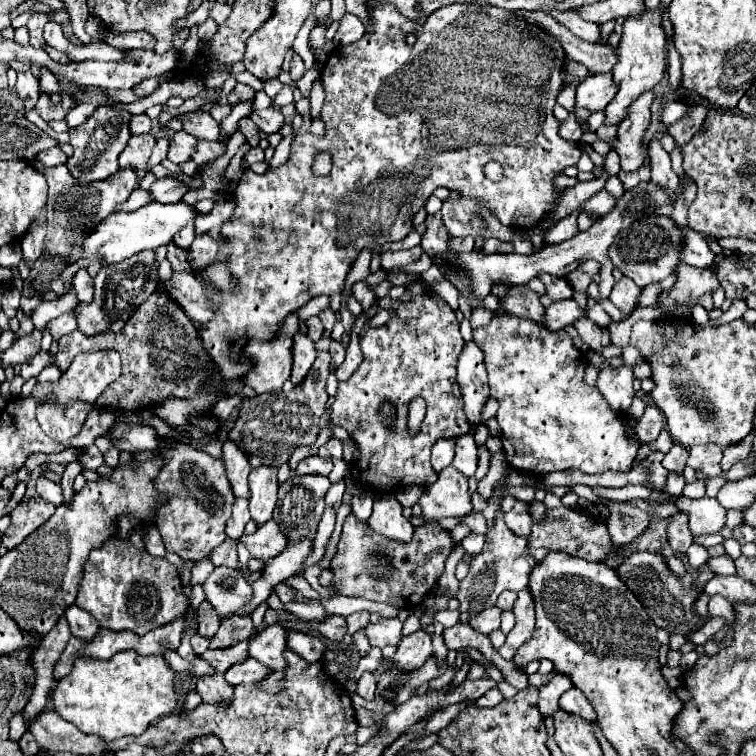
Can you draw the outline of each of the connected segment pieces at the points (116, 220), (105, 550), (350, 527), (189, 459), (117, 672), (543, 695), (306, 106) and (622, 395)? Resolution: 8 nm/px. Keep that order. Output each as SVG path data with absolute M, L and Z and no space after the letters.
M152 202L134 212L114 212L112 216L108 216L96 226L92 236L88 236L82 258L90 258L98 254L98 256L104 256L108 264L114 264L142 250L156 250L158 246L168 246L174 240L174 236L186 224L194 224L196 218L198 218L198 210L194 206L188 206L186 202L176 202L176 204Z
M112 536L100 548L94 548L84 564L84 574L80 582L80 590L76 596L76 606L88 610L102 628L108 630L130 630L136 634L146 634L156 626L168 624L180 618L188 608L188 598L182 592L182 582L176 566L172 566L166 558L154 558L148 550L136 550L128 538Z
M350 514L344 522L338 550L330 562L334 572L332 584L344 596L362 596L374 602L388 602L396 608L418 606L436 586L454 546L456 542L450 532L438 522L422 524L414 530L410 542L398 542L374 534L368 524L358 522L356 516Z
M184 442L162 446L158 452L164 458L164 466L154 486L166 496L166 502L156 510L156 528L162 534L164 546L168 552L176 552L192 562L208 558L226 538L224 528L234 502L232 486L224 474L224 462Z
M132 650L116 652L110 660L82 656L68 676L56 680L50 704L64 720L86 734L96 734L104 740L140 736L160 716L176 708L176 672L162 656L140 656Z
M554 672L552 678L540 688L538 708L540 708L542 716L552 716L558 710L560 696L570 688L572 688L572 682L568 680L568 676L564 676L562 672Z
M302 97L297 104L295 103L295 107L298 111L299 114L301 114L303 116L303 124L301 126L301 128L296 132L296 136L301 136L303 134L305 134L306 132L308 132L311 123L312 123L312 119L310 117L310 102L308 98L304 98Z
M606 366L604 370L600 370L596 388L598 392L604 396L604 400L608 402L608 406L614 412L626 412L634 400L634 374L630 366Z

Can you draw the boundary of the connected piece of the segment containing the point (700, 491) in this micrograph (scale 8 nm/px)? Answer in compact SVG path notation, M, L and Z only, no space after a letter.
M696 480L692 484L686 484L686 488L684 488L684 496L686 498L702 498L704 494L706 494L704 480Z

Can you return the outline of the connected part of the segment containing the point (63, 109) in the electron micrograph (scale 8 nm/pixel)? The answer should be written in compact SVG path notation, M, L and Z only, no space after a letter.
M64 94L62 100L60 100L60 104L52 104L50 100L48 100L48 102L38 100L36 112L38 112L46 122L54 122L54 120L64 120L64 116L68 114L68 110L70 110L72 106L76 106L76 102L74 102L68 94Z

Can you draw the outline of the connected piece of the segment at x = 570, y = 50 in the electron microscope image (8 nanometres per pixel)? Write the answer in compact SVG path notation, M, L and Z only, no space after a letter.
M514 10L512 14L516 18L524 18L532 26L544 28L544 32L548 32L550 36L556 36L560 40L562 48L566 50L566 56L570 60L584 64L590 72L610 72L612 70L612 66L616 62L616 54L614 54L612 46L604 48L598 44L586 44L584 40L580 40L572 32L568 32L568 28L564 28L564 24L560 26L558 20L552 20L552 16L548 16L546 12Z

